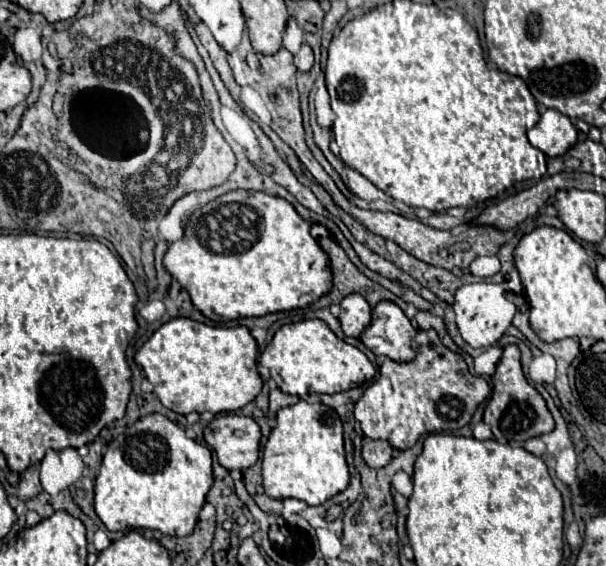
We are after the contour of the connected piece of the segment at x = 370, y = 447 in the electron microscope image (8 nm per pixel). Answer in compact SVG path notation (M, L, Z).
M364 439L362 445L362 459L366 461L368 467L384 467L390 463L392 459L392 447L388 441L372 441L372 439Z

